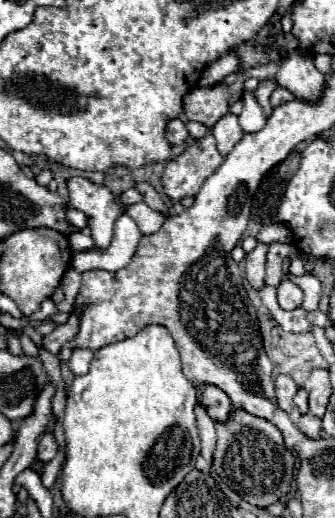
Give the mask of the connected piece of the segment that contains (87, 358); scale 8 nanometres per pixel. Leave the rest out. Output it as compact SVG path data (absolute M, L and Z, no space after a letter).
M72 349L72 355L68 359L68 367L72 369L74 375L84 375L84 373L88 373L92 357L94 357L92 349Z

